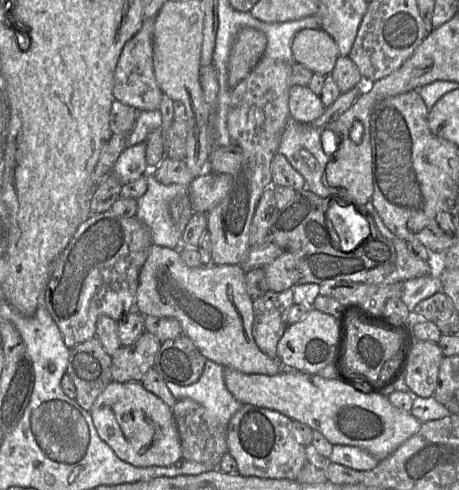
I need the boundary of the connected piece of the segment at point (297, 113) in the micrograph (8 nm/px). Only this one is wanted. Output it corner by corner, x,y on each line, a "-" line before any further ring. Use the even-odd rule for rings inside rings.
292,85
289,89
290,118
302,123
312,123
318,119
326,107
320,95
307,86

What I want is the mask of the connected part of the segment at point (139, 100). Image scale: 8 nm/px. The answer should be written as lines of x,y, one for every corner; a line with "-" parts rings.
154,18
144,19
140,30
125,43
115,69
113,96
123,104
138,111
153,111
160,108
162,95
158,86
153,63

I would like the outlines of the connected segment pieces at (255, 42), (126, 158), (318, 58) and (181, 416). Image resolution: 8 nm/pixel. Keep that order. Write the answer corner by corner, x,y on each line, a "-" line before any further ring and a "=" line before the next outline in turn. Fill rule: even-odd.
242,28
230,52
228,85
233,90
260,61
267,46
266,35
255,28
=
145,142
125,148
115,161
111,172
125,185
148,174
150,168
146,162
=
303,29
292,42
293,60
315,74
331,74
339,57
334,39
322,29
=
191,398
178,399
172,407
177,424
182,460
204,463
217,468
222,457
228,452
227,426
219,422
207,408

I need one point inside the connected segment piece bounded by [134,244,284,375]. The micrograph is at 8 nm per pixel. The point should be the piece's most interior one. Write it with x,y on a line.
211,302

